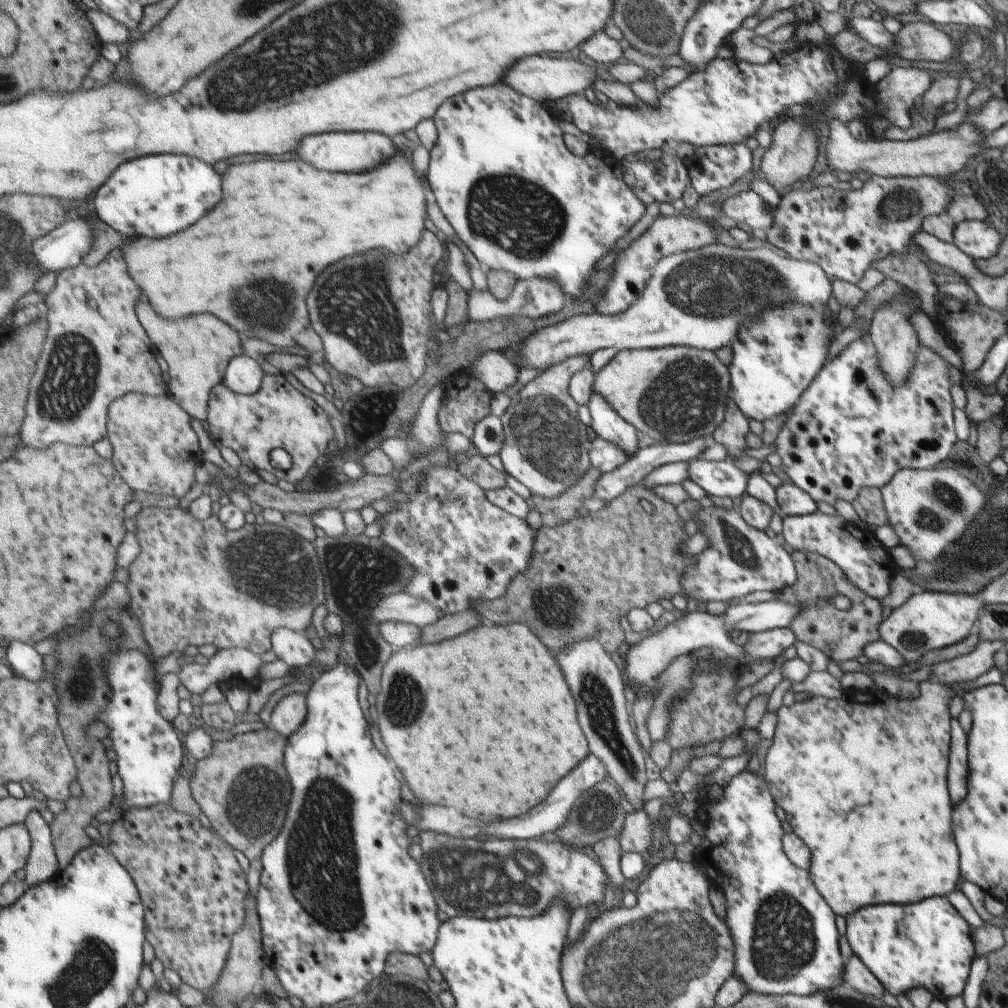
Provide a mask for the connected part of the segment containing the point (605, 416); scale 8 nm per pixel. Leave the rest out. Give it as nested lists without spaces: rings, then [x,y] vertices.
[[[591,393],[591,402],[587,404],[594,432],[598,437],[618,445],[627,455],[634,456],[638,450],[638,434],[635,425],[625,421],[618,412],[612,410],[598,393]]]

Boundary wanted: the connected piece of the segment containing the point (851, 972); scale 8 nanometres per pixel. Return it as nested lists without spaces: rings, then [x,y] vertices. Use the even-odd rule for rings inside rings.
[[[854,954],[847,962],[847,970],[843,975],[843,982],[850,983],[862,994],[882,1000],[882,995],[885,991],[883,983],[878,982],[871,969]]]

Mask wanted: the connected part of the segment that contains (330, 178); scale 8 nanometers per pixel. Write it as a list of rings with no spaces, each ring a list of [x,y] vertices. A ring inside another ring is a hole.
[[[401,152],[392,159],[387,165],[384,165],[384,168],[380,168],[378,172],[372,172],[372,174],[360,174],[360,176],[356,176],[356,174],[340,174],[340,172],[326,172],[326,170],[318,170],[316,166],[312,166],[310,162],[306,162],[306,160],[278,160],[278,158],[262,158],[262,160],[256,160],[256,162],[250,162],[250,164],[236,164],[236,166],[232,166],[226,174],[224,174],[224,202],[214,210],[214,212],[210,212],[204,220],[200,220],[198,224],[194,224],[192,228],[188,228],[188,230],[184,230],[184,232],[180,232],[180,234],[176,234],[176,236],[170,236],[170,238],[142,238],[142,236],[134,236],[134,238],[130,238],[130,244],[124,248],[125,259],[129,264],[129,272],[132,276],[135,277],[136,282],[144,288],[144,292],[146,292],[146,296],[150,296],[147,298],[153,305],[154,308],[158,311],[158,314],[162,318],[165,318],[169,321],[175,321],[180,319],[187,319],[188,317],[193,317],[194,315],[207,315],[210,313],[211,315],[216,315],[220,317],[222,320],[225,320],[228,324],[231,324],[236,330],[241,332],[241,335],[245,340],[248,338],[259,338],[260,340],[265,340],[269,343],[275,344],[276,346],[280,346],[283,348],[292,348],[293,346],[302,346],[305,349],[308,349],[310,353],[320,352],[320,350],[324,350],[325,344],[322,336],[316,330],[315,324],[311,318],[311,310],[309,306],[309,296],[310,292],[312,292],[313,286],[316,284],[318,276],[330,266],[330,264],[334,264],[336,260],[342,260],[342,258],[346,258],[346,256],[352,256],[354,252],[366,252],[366,250],[372,250],[372,248],[382,248],[382,246],[388,246],[392,252],[396,253],[405,253],[410,249],[413,249],[422,239],[424,231],[426,230],[424,227],[424,220],[429,218],[429,207],[427,204],[430,200],[435,199],[433,197],[433,193],[431,189],[428,189],[428,183],[426,183],[423,179],[420,179],[417,176],[417,172],[415,171],[415,166],[413,165],[413,160],[408,162],[406,158],[402,158]]]

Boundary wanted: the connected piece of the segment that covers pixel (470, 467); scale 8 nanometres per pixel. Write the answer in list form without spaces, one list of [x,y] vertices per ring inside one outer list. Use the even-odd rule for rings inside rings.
[[[479,455],[468,457],[459,465],[460,470],[485,491],[505,486],[504,472],[500,472],[488,463],[486,457]]]

